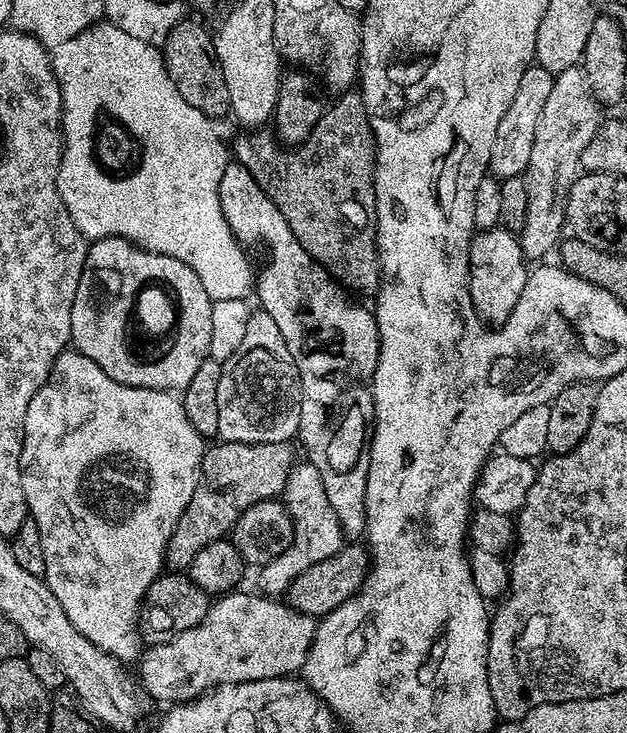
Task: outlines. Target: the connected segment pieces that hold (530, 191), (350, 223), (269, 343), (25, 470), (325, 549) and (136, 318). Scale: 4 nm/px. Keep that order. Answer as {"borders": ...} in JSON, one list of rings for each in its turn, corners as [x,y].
{"borders":[[[[583,67],[555,73],[550,95],[534,134],[534,147],[530,150],[530,162],[524,171],[526,182],[526,222],[518,233],[520,245],[529,261],[539,261],[548,251],[555,249],[566,228],[564,219],[564,197],[566,189],[581,175],[580,155],[602,121],[602,105],[592,92],[584,77]]],[[[359,91],[341,92],[324,109],[324,117],[310,130],[305,140],[295,146],[276,148],[278,140],[268,130],[248,130],[236,140],[235,163],[246,166],[254,174],[254,182],[266,190],[268,197],[278,206],[282,218],[290,226],[294,238],[302,242],[310,254],[349,293],[375,293],[380,287],[380,255],[376,249],[376,143],[366,114],[364,97]]],[[[262,310],[253,311],[238,350],[222,363],[216,436],[225,444],[291,441],[300,431],[300,371],[274,318]]],[[[66,350],[56,359],[46,382],[40,387],[38,394],[30,398],[30,406],[26,406],[20,459],[22,494],[26,494],[29,517],[38,526],[38,534],[42,534],[42,554],[46,554],[46,570],[42,579],[54,594],[54,598],[58,598],[58,606],[66,610],[66,618],[74,622],[78,632],[118,661],[136,662],[142,655],[142,637],[138,631],[140,606],[144,603],[144,595],[150,590],[152,583],[165,571],[170,534],[174,534],[174,526],[178,526],[182,510],[186,510],[186,506],[190,506],[190,498],[194,498],[194,490],[200,477],[200,463],[205,451],[205,437],[200,436],[194,426],[190,426],[184,401],[177,393],[114,382],[114,378],[110,378],[110,374],[106,374],[106,370],[98,366],[98,362],[90,362],[86,354],[75,350]]],[[[300,462],[293,467],[292,473],[286,478],[282,499],[292,519],[294,538],[290,542],[290,550],[278,554],[274,562],[265,564],[259,569],[259,591],[269,598],[283,597],[288,591],[290,582],[294,582],[298,574],[306,574],[310,566],[326,562],[326,558],[338,554],[346,543],[342,526],[326,498],[326,486],[322,486],[322,474],[318,474],[313,464]]],[[[146,278],[144,284],[136,284],[130,298],[126,298],[124,321],[120,328],[125,352],[132,356],[136,363],[161,363],[167,356],[172,356],[176,340],[180,340],[180,324],[184,320],[184,300],[176,292],[172,280]]]]}

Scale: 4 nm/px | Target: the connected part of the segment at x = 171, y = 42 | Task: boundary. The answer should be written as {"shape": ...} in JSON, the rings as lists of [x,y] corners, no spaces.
{"shape":[[[185,19],[170,30],[162,45],[162,55],[174,86],[178,86],[178,94],[182,94],[190,106],[202,110],[202,114],[209,118],[227,117],[230,112],[230,90],[226,90],[226,78],[222,78],[222,66],[218,62],[212,37],[213,33],[209,29],[207,32],[202,25]]]}

